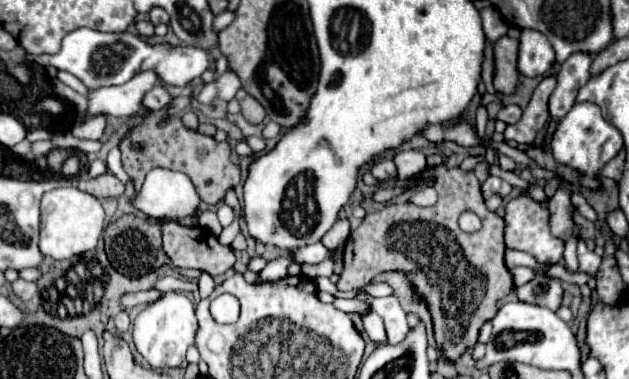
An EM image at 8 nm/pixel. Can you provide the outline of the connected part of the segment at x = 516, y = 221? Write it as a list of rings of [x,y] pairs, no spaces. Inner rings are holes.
[[[521,193],[519,197],[511,199],[507,203],[507,213],[505,213],[505,245],[511,249],[525,251],[525,253],[533,255],[537,261],[559,263],[563,259],[565,241],[551,235],[549,217],[551,217],[549,209],[545,205],[535,203],[527,193]]]

